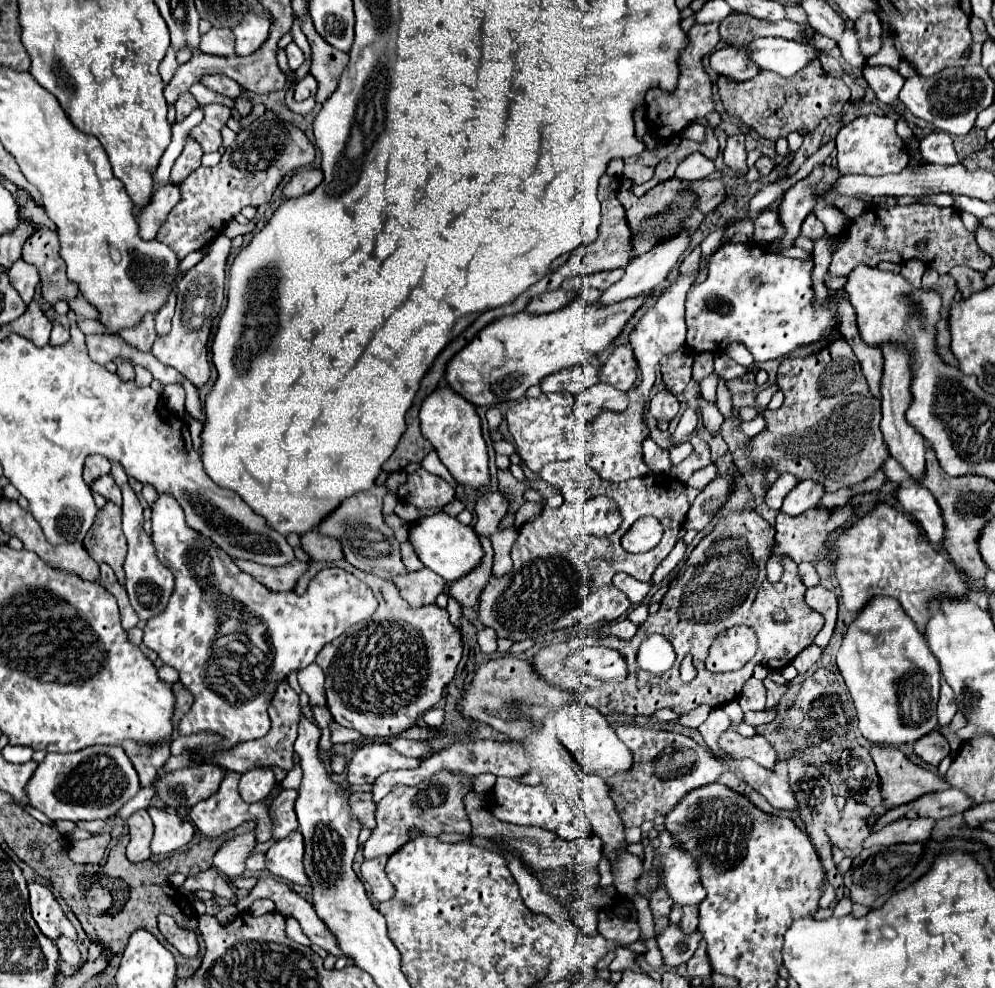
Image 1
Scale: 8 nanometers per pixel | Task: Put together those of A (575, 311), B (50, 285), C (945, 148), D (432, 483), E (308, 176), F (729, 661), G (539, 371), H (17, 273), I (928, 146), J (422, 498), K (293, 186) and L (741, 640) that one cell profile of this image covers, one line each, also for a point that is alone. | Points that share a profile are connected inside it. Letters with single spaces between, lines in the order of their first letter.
A G
B
C I
D J
E K
F L
H

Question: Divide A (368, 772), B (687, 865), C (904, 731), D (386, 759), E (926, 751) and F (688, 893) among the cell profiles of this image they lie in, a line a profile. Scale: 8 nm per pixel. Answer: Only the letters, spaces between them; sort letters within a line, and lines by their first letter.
A D
B F
C
E

